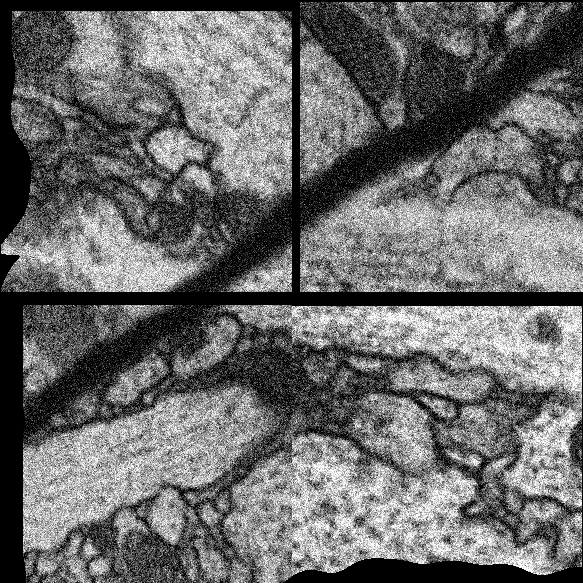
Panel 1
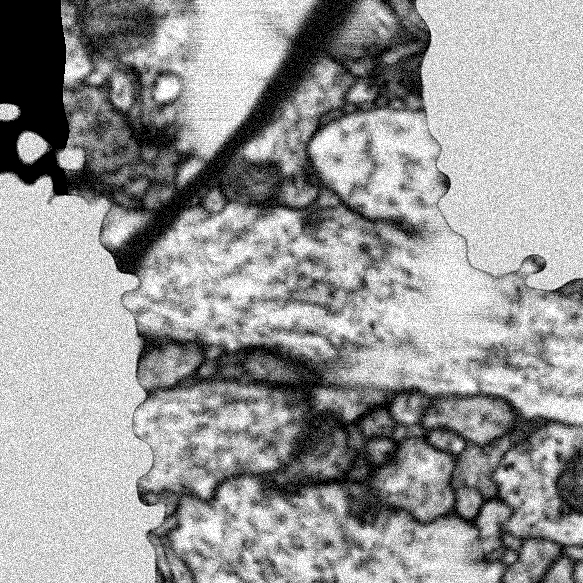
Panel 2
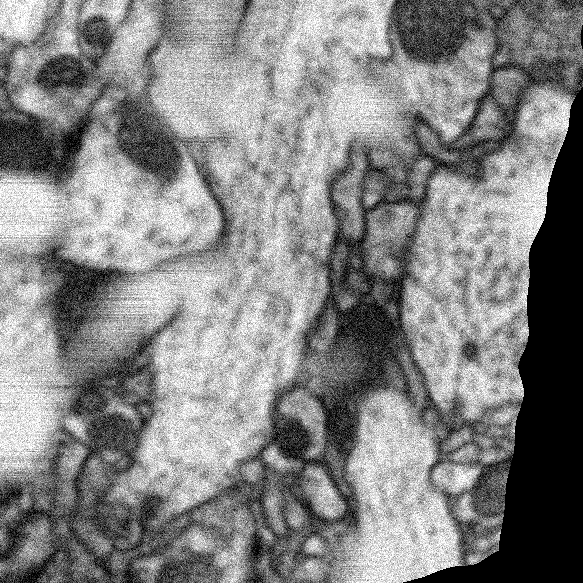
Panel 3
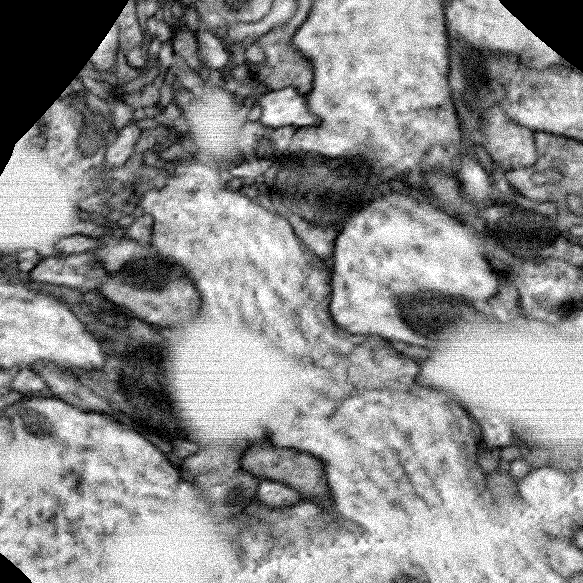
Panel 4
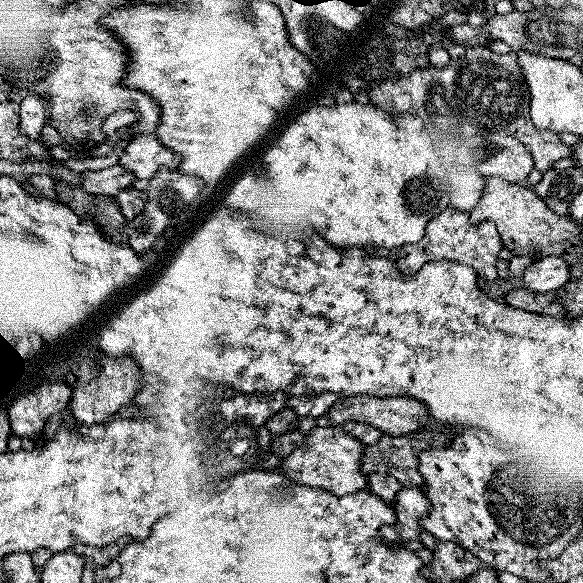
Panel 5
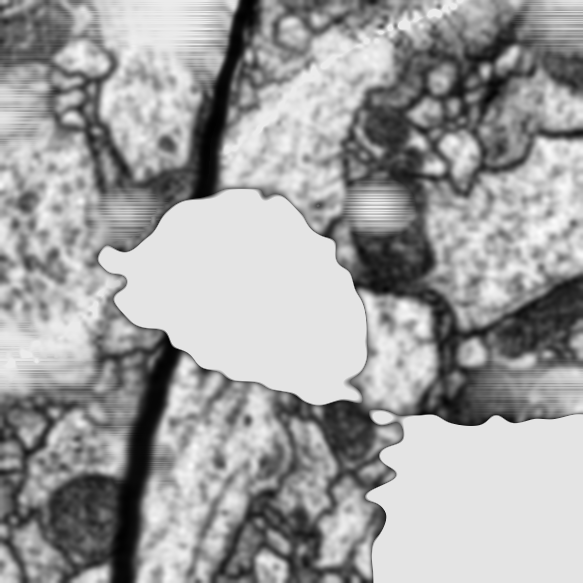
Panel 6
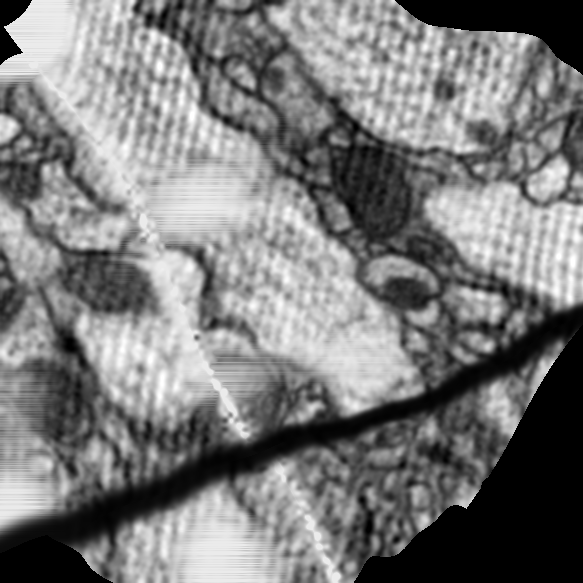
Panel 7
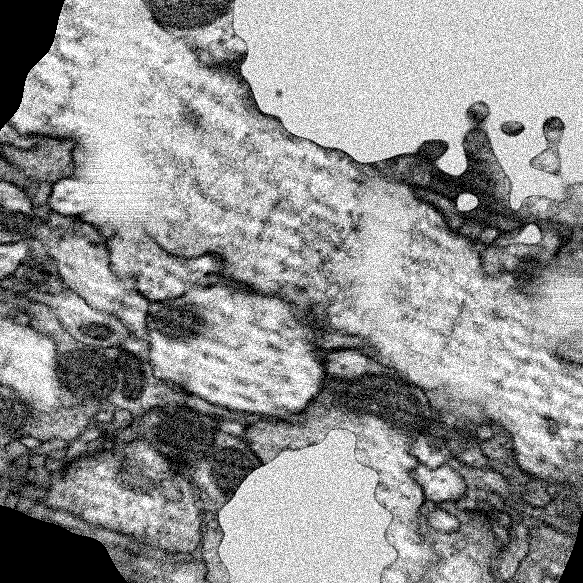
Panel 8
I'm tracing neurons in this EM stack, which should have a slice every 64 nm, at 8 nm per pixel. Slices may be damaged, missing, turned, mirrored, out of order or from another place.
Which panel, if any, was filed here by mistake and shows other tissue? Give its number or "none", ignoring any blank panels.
none

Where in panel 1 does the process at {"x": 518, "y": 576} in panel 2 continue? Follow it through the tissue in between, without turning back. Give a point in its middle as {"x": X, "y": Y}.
{"x": 535, "y": 515}

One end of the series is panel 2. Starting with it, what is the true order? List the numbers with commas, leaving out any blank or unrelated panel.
2, 5, 8, 1, 6, 3, 7, 4

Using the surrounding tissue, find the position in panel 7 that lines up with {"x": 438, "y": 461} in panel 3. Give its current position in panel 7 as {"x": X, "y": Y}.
{"x": 523, "y": 183}

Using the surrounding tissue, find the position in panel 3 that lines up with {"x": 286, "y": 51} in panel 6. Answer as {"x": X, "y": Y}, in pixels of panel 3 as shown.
{"x": 212, "y": 520}

